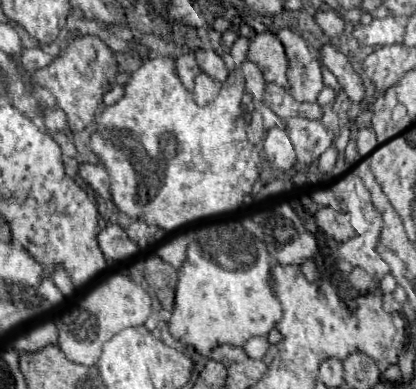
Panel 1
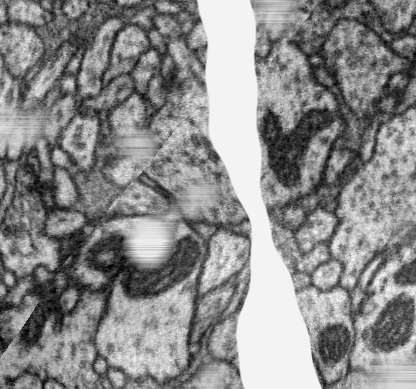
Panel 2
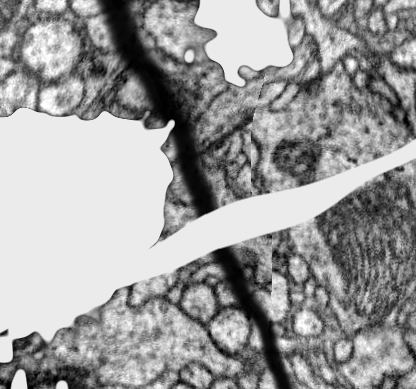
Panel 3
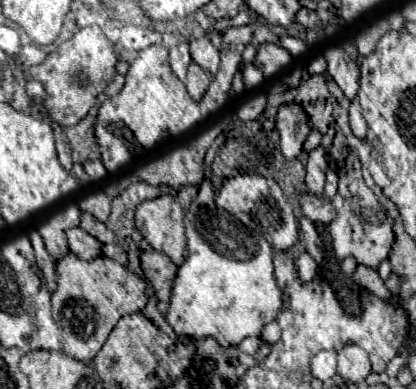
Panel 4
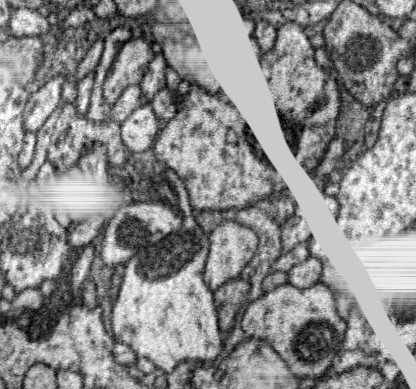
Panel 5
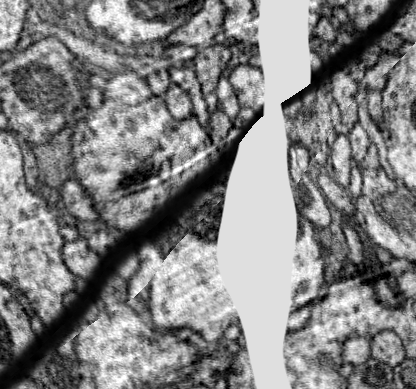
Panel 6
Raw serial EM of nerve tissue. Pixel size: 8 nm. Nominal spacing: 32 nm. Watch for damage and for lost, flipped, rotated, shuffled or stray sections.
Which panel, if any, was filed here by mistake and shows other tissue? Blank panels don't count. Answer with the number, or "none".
3

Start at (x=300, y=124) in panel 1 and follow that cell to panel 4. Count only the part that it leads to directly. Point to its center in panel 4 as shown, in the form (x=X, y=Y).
(x=292, y=122)

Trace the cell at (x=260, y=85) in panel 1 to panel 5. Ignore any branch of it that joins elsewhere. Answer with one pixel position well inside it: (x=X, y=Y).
(x=154, y=79)

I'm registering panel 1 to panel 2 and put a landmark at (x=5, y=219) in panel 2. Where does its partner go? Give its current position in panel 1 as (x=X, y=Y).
(x=373, y=201)

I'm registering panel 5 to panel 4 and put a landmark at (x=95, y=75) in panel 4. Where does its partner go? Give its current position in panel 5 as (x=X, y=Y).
(x=346, y=49)

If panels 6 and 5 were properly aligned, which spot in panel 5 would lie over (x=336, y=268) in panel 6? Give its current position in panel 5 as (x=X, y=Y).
(x=96, y=303)

